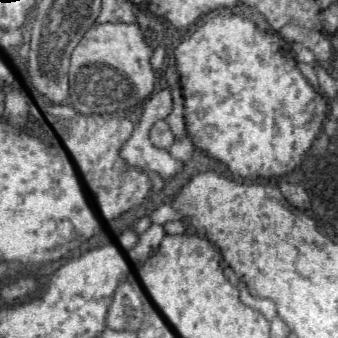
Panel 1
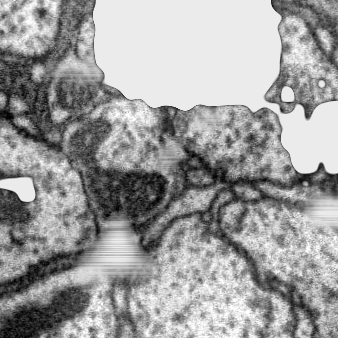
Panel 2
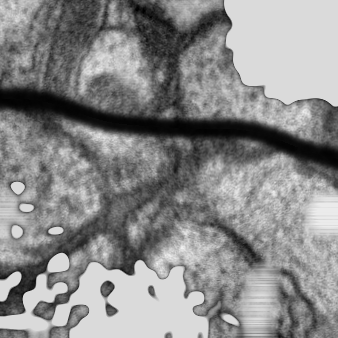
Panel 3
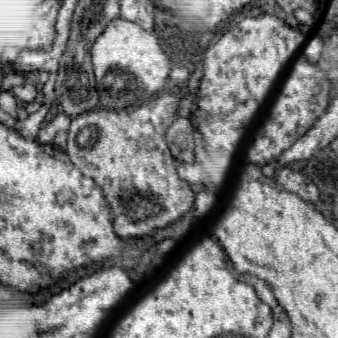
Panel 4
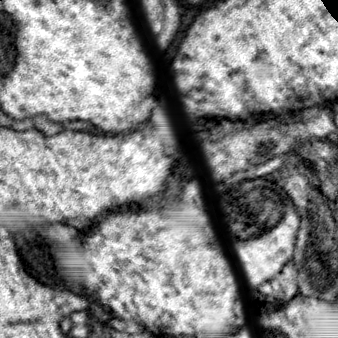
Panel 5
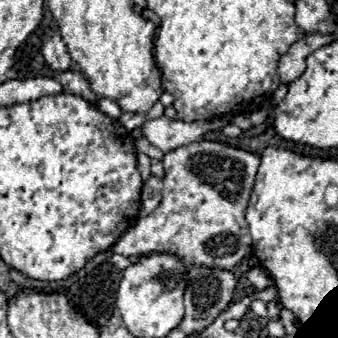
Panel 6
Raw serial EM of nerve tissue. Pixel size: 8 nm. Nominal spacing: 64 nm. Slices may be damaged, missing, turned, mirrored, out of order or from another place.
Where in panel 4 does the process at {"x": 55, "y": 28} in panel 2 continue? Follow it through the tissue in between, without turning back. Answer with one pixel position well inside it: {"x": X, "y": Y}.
{"x": 38, "y": 32}

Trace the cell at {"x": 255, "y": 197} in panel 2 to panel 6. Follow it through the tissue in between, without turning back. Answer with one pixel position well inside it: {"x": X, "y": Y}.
{"x": 108, "y": 106}

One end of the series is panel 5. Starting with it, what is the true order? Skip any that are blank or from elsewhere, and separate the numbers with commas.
5, 1, 3, 4, 6, 2

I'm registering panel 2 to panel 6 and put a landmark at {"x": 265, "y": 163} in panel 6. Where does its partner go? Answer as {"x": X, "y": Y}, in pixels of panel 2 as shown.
{"x": 92, "y": 226}

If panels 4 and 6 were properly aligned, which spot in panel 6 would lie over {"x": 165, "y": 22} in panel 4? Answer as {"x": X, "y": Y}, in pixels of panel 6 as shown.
{"x": 100, "y": 311}

